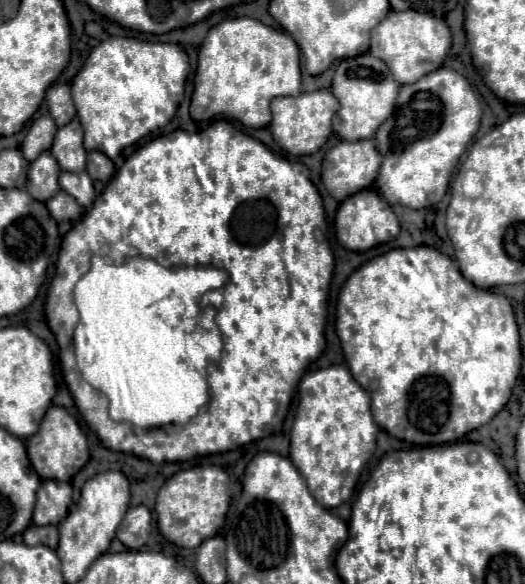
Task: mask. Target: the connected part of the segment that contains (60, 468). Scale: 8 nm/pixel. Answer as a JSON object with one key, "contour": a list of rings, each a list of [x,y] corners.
{"contour":[[[50,407],[46,411],[38,433],[26,439],[26,447],[30,463],[42,479],[70,481],[90,459],[86,435],[82,433],[78,421],[64,407]]]}

